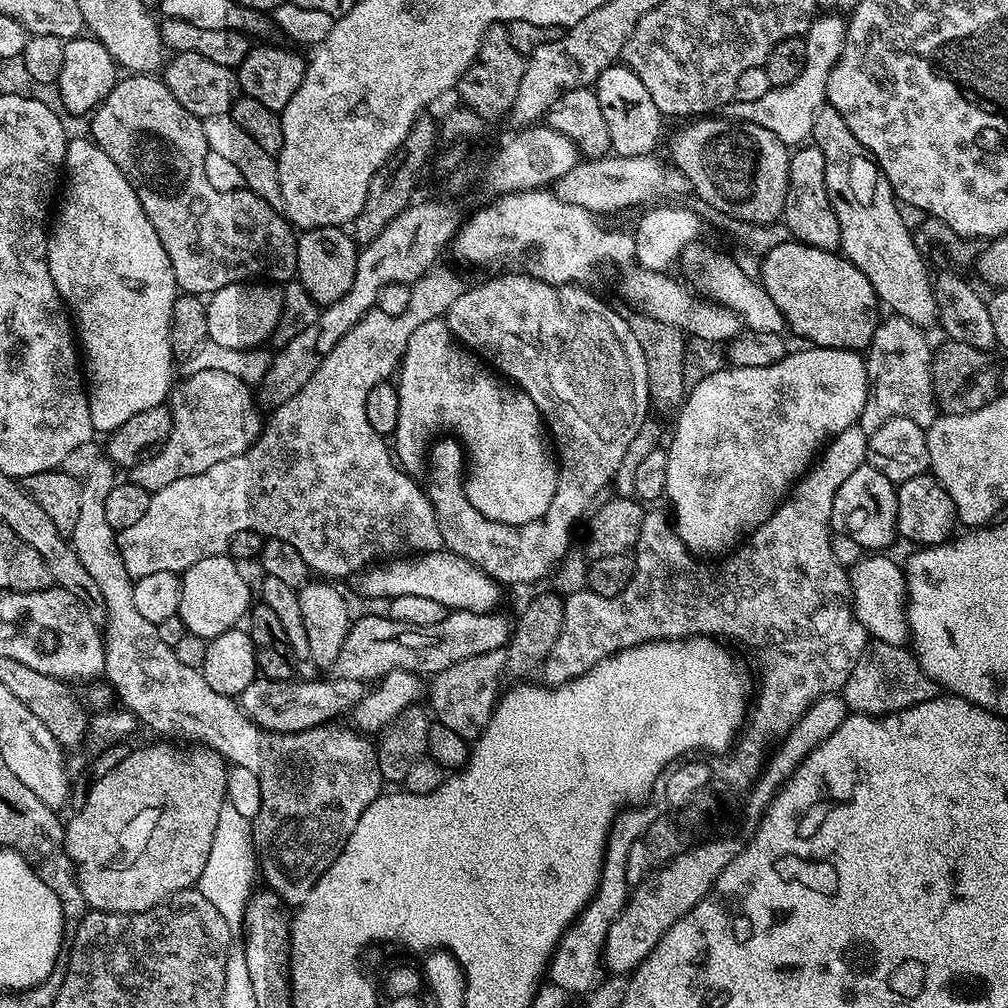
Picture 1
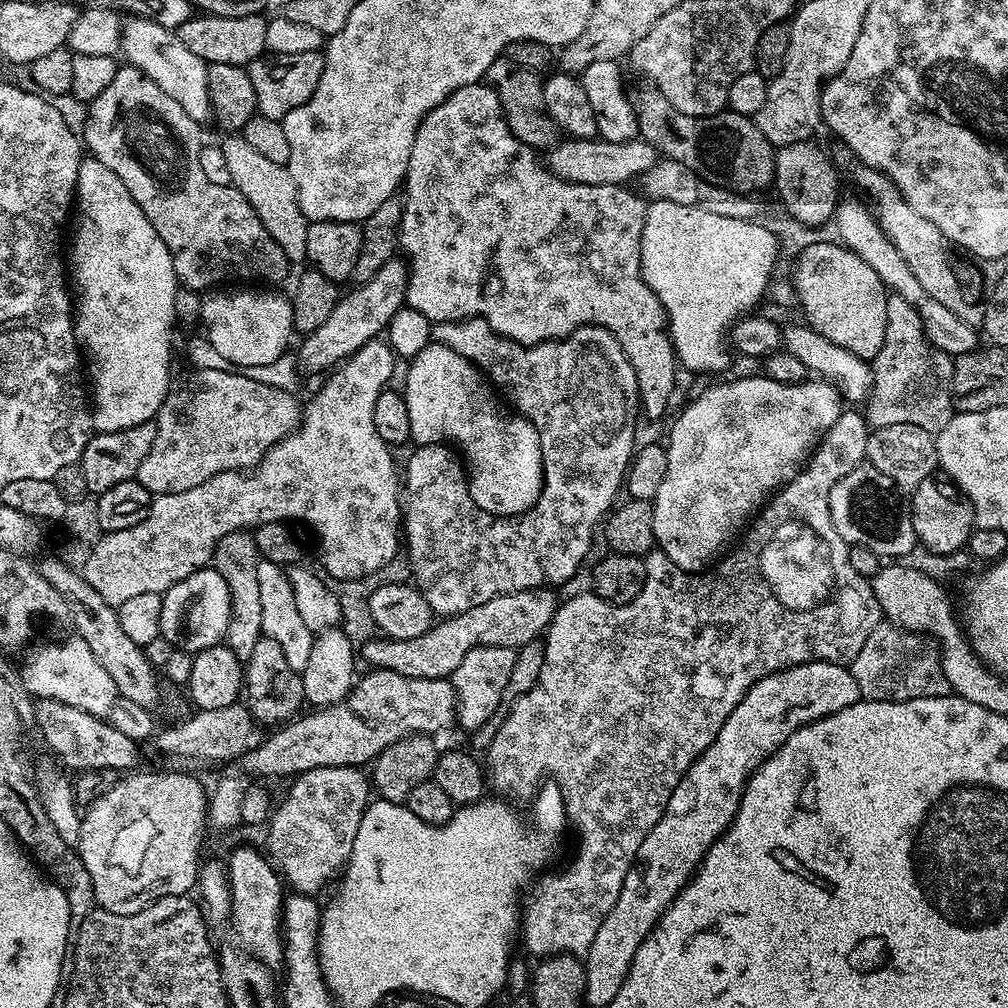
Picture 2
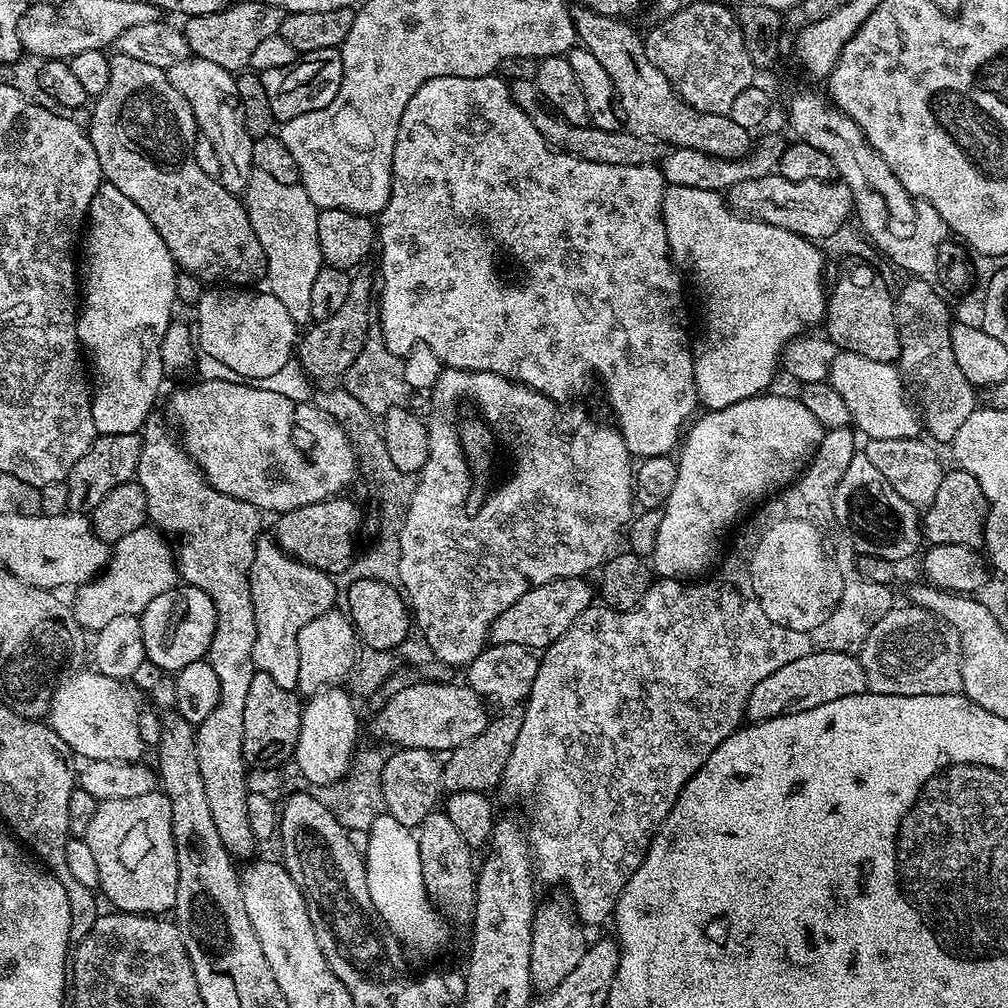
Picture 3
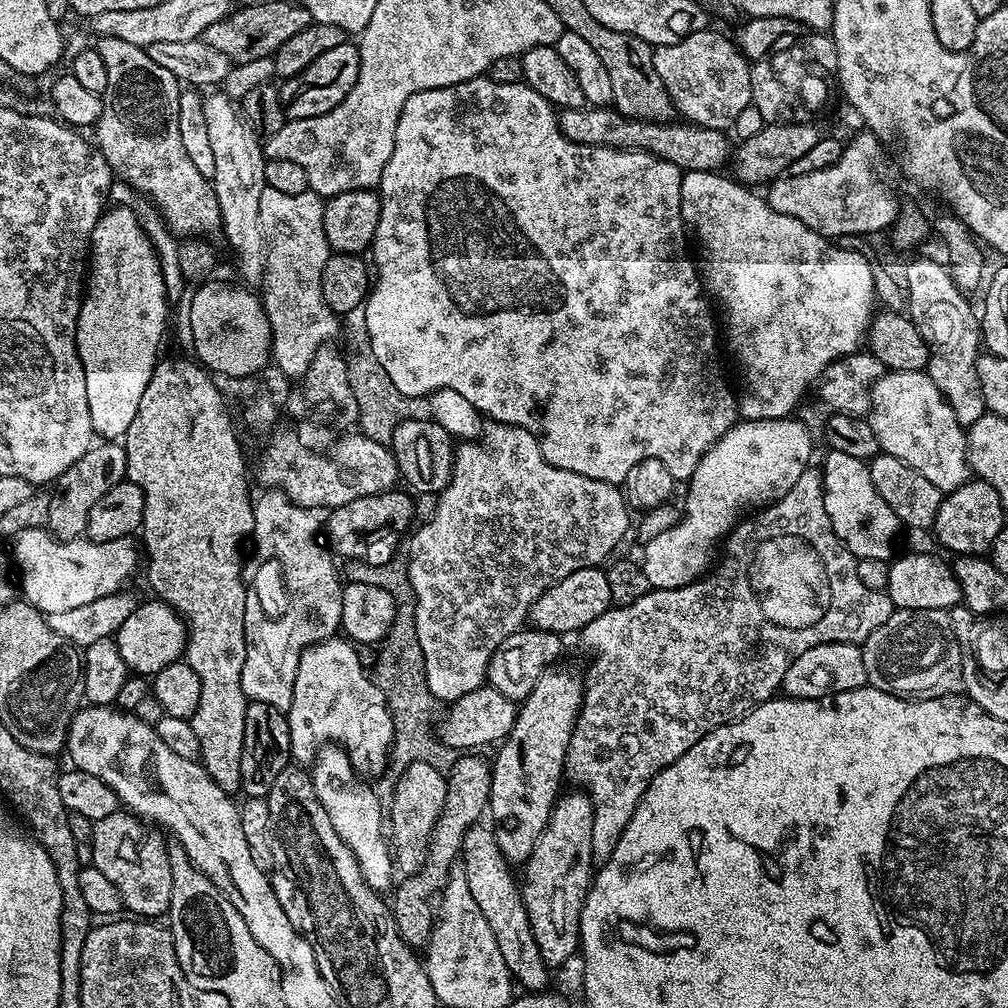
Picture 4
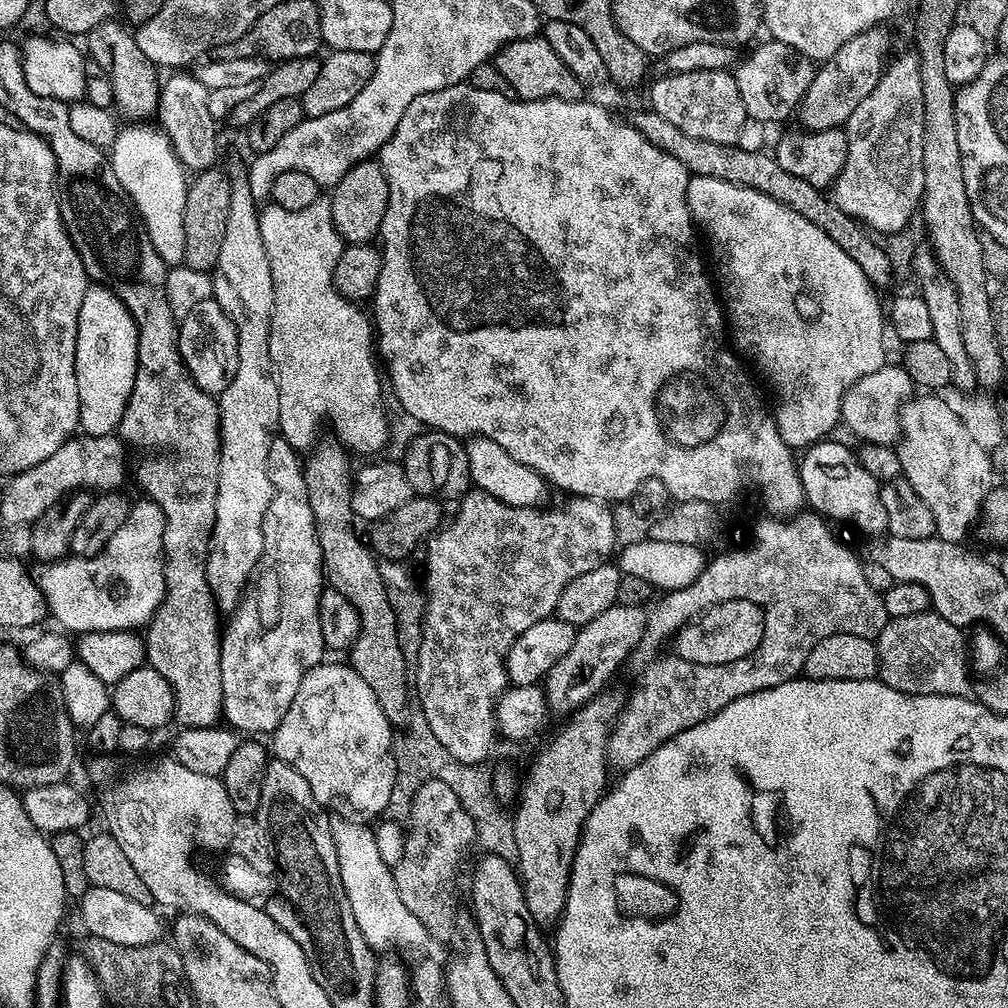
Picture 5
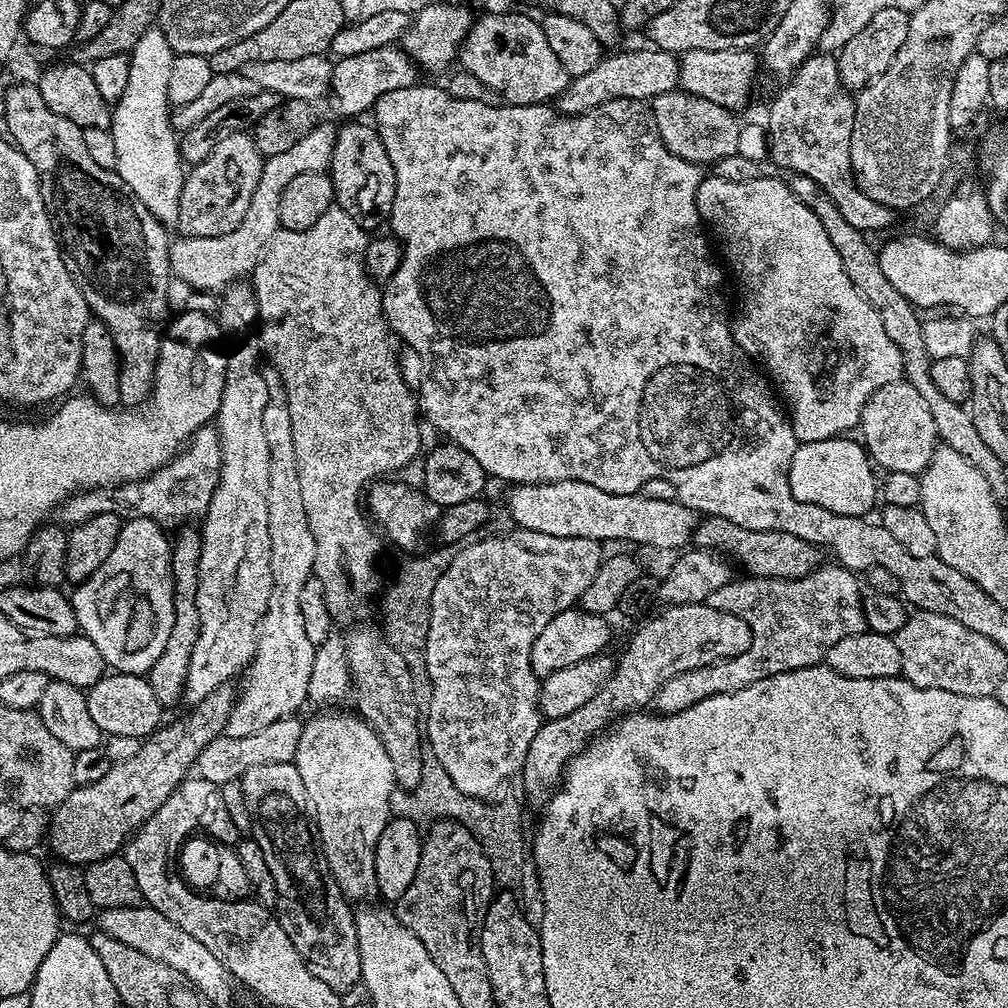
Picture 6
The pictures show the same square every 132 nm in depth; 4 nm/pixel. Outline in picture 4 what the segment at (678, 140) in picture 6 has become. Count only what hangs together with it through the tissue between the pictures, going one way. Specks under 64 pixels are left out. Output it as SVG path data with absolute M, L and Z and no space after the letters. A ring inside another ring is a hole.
M695 32L673 44L661 44L653 51L654 70L666 86L672 107L685 121L700 128L731 129L733 122L752 102L752 64L731 39L720 32Z

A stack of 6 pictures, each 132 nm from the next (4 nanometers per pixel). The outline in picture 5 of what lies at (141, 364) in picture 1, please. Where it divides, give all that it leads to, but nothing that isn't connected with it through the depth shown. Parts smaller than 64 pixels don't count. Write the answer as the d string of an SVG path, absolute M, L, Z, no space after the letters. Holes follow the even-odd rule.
M90 286L82 298L82 310L78 310L78 338L76 339L76 377L80 403L79 431L83 435L111 436L119 429L122 414L126 414L126 402L130 402L130 390L134 390L137 366L138 330L132 312L117 298L111 288Z

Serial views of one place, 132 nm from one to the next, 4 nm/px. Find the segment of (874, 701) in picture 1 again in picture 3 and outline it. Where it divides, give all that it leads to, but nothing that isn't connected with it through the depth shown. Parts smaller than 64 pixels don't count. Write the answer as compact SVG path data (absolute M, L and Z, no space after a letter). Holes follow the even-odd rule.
M907 607L890 609L860 647L858 655L862 670L866 670L868 691L887 696L963 693L958 630L930 610Z

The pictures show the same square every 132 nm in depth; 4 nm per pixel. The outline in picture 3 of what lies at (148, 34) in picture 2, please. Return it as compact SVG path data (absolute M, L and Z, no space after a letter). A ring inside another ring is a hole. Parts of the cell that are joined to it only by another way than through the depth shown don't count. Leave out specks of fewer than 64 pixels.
M192 56L183 64L170 66L166 71L170 78L170 86L174 86L174 90L178 90L182 98L186 98L196 119L199 135L205 136L210 146L214 146L214 154L218 154L220 167L218 179L221 186L237 194L243 193L254 171L252 167L254 137L248 133L244 125L236 76L222 70L222 66L217 66L214 62L206 62L197 56Z

